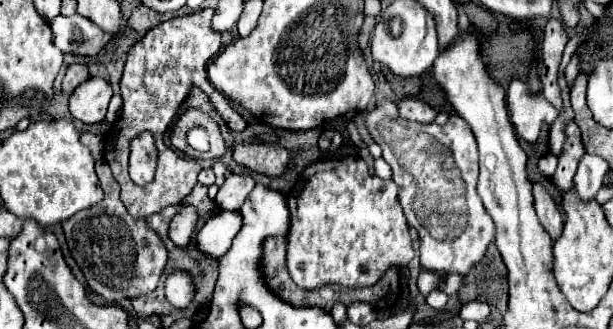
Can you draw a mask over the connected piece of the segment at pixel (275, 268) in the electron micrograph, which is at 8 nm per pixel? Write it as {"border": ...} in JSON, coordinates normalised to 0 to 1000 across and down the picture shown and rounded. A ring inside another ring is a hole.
{"border":[[[442,720],[432,739],[432,781],[429,781],[429,824],[439,872],[475,927],[485,933],[524,933],[530,945],[540,945],[546,915],[533,915],[524,903],[520,884],[488,884],[481,854],[475,848],[465,799],[465,726],[462,720]]]}

